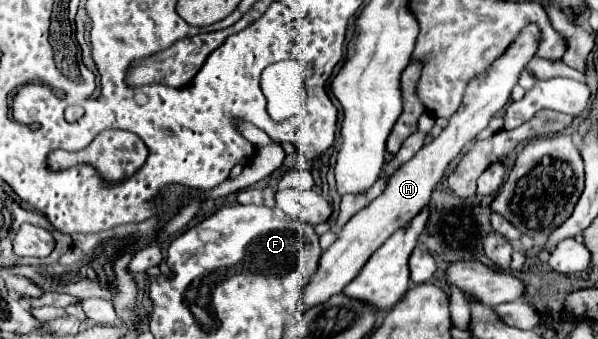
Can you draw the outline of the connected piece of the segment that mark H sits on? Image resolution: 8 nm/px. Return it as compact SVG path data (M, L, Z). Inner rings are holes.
M527 25L521 31L521 35L515 39L515 43L485 73L481 73L479 77L475 77L469 83L465 97L463 97L463 103L461 103L459 111L449 119L447 129L443 129L441 135L435 137L431 143L423 145L413 159L403 163L387 179L383 193L345 223L345 227L337 235L337 241L321 255L319 269L317 269L315 277L311 279L309 285L303 287L301 311L309 309L313 305L325 303L331 295L341 293L341 289L357 277L357 273L367 263L367 259L373 255L373 251L379 245L383 245L397 229L407 227L407 223L411 223L411 219L415 215L419 215L419 211L423 211L429 205L431 191L441 181L443 171L449 165L449 161L455 159L461 153L463 145L473 141L475 135L487 127L489 119L509 103L511 89L517 85L519 73L525 67L525 63L529 63L533 59L533 53L537 51L537 45L539 45L539 39L541 39L539 27Z

